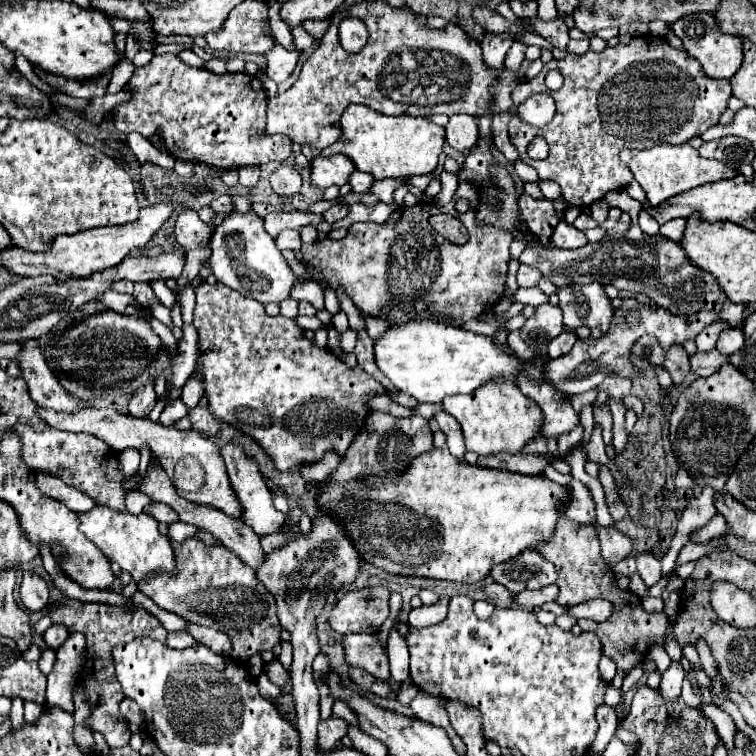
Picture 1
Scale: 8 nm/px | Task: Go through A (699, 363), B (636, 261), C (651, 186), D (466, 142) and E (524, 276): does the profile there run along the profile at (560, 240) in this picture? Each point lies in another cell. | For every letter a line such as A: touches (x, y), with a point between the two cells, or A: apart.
A: apart
B: touches (567, 249)
C: apart
D: apart
E: apart

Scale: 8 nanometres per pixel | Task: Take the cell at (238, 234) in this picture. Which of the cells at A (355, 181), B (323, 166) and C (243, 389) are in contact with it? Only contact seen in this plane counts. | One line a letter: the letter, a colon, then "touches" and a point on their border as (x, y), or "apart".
A: apart
B: apart
C: touches (241, 293)

